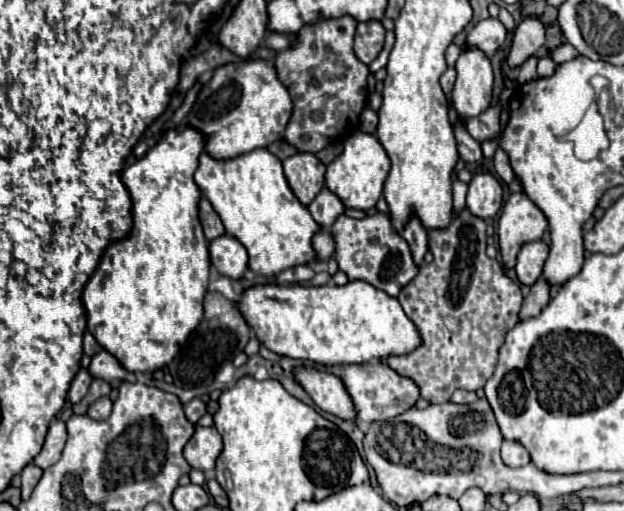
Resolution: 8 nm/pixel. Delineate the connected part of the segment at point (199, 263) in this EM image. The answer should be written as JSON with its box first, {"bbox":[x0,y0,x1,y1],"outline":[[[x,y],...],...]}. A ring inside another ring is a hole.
{"bbox":[83,128,211,372],"outline":[[[171,128],[161,134],[159,142],[141,160],[121,174],[129,196],[133,196],[133,228],[125,238],[115,240],[105,248],[97,270],[83,290],[87,330],[95,336],[101,348],[111,352],[131,372],[153,372],[169,364],[203,318],[201,304],[209,284],[211,262],[199,222],[201,190],[193,182],[197,158],[203,150],[205,138],[197,128]]]}

